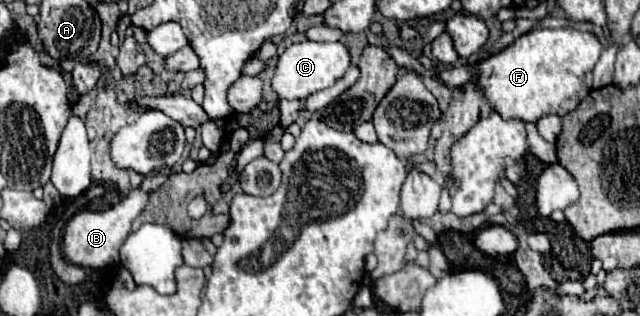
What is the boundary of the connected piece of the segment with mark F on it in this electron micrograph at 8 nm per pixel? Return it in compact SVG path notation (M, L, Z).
M572 27L532 29L520 35L508 49L504 49L504 53L492 55L478 65L444 69L438 75L446 87L456 87L464 85L464 81L470 81L478 73L478 83L486 91L492 109L508 119L536 123L548 113L568 113L568 109L574 109L582 97L592 91L592 69L600 59L602 49L598 35L592 31L578 31Z

